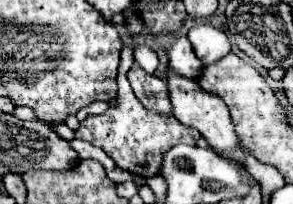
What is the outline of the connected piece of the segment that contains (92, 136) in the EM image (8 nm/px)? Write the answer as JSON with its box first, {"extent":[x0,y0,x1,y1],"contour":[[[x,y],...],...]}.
{"extent":[75,44,201,176],"contour":[[[123,44],[121,50],[121,64],[119,64],[119,76],[117,76],[117,84],[119,84],[119,92],[115,98],[115,106],[109,106],[107,112],[99,114],[99,116],[87,116],[77,132],[75,138],[87,140],[95,146],[99,146],[101,150],[107,152],[107,156],[123,170],[137,174],[137,176],[155,176],[159,166],[161,166],[161,156],[175,144],[197,144],[197,140],[201,138],[201,134],[193,128],[185,128],[181,122],[175,120],[175,116],[159,116],[153,114],[149,110],[145,110],[145,106],[135,98],[129,80],[127,80],[127,72],[133,66],[133,48]]]}

